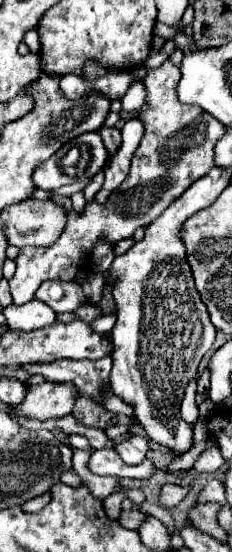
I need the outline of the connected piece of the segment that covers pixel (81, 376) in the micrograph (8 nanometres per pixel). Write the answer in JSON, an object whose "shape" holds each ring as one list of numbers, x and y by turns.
{"shape":[[103,357,101,361,61,359,53,363,27,363,21,367,27,373,39,373,53,383,75,383,81,395,91,397,95,403,103,403,101,387,109,387,111,357]]}

